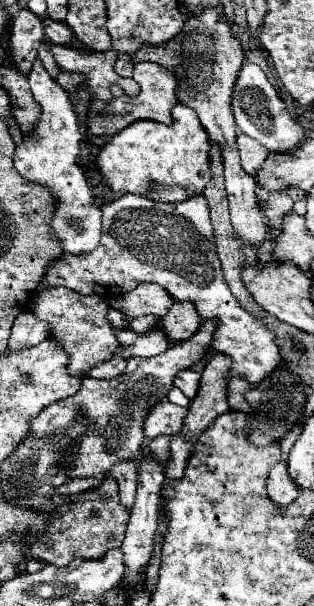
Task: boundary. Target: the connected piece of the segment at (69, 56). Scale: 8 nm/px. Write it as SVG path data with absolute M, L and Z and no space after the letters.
M45 39L43 43L49 47L57 65L63 71L83 73L91 93L95 93L103 101L113 101L110 87L113 84L120 86L120 82L117 81L118 75L114 73L117 53L113 53L113 51L103 51L103 53L79 51L73 47L55 45L49 39Z

